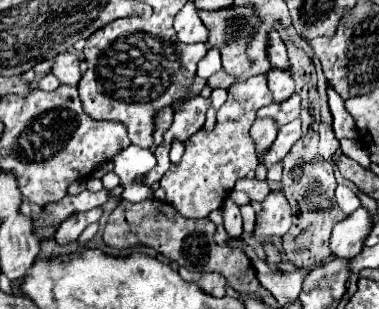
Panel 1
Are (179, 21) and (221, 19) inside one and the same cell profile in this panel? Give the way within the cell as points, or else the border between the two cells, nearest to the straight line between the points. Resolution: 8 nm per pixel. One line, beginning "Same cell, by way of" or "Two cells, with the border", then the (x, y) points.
Two cells, with the border (197, 9), (197, 13), (200, 17), (200, 20), (202, 20), (204, 26), (206, 26), (209, 32), (209, 40), (207, 44)

